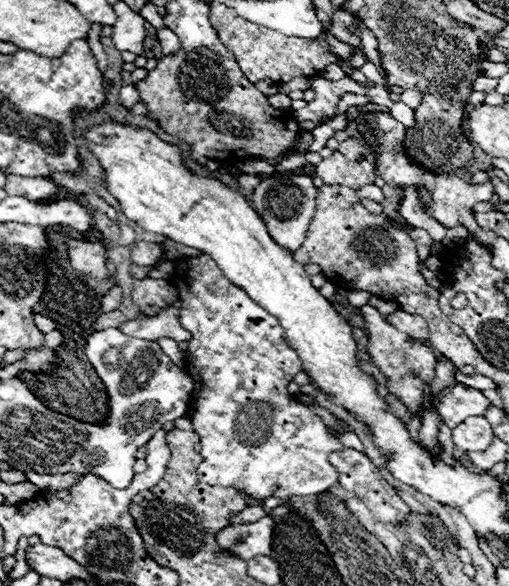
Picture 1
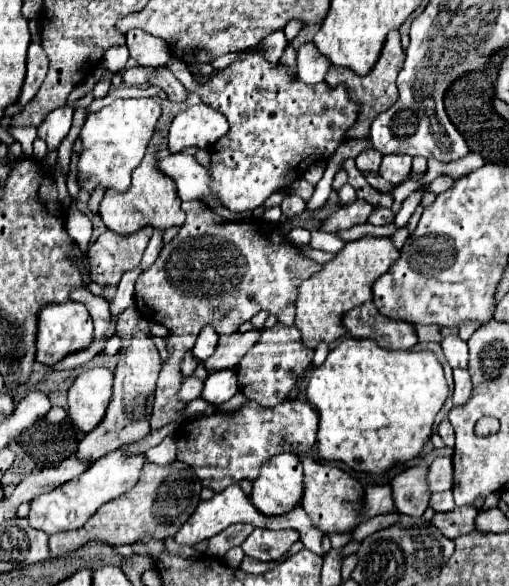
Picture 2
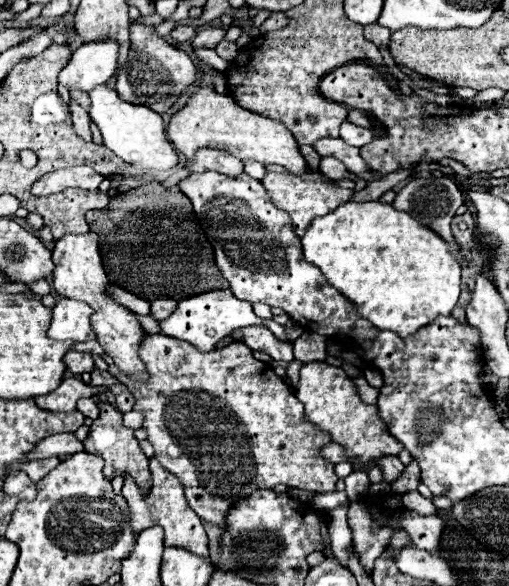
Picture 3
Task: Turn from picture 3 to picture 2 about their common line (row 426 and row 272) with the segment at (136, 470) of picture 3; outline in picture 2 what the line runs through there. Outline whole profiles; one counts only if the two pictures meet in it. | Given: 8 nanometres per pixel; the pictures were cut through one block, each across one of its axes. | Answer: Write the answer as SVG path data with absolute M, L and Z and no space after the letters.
M142 228L138 234L120 236L110 230L102 232L88 250L90 278L100 286L118 286L124 272L136 268L152 238L152 228Z

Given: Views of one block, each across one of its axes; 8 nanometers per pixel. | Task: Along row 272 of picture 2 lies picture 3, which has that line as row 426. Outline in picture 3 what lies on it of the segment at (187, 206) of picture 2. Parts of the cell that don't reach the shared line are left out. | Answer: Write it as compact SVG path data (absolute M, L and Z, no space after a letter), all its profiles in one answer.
M162 334L146 336L144 346L142 346L144 364L150 370L150 382L146 382L146 384L138 384L138 382L126 378L124 374L118 372L118 368L110 356L107 354L101 356L108 364L108 372L114 378L118 378L132 392L132 396L134 396L134 410L144 414L142 428L148 432L148 442L154 446L154 458L158 458L162 462L162 468L166 468L166 472L174 474L182 482L184 494L186 494L186 500L188 500L190 508L194 508L194 512L198 512L198 516L204 518L206 522L218 524L218 526L224 528L224 516L226 516L226 512L232 508L234 502L242 500L238 494L252 494L252 492L262 490L262 488L274 488L276 484L284 484L284 486L300 488L300 490L310 490L310 492L318 492L318 494L326 494L326 492L334 492L336 490L338 476L334 472L334 464L330 464L324 458L318 458L316 456L318 450L330 442L330 438L324 432L318 432L318 428L314 424L304 422L304 418L302 418L302 404L294 396L294 390L288 384L284 384L284 380L280 376L276 376L274 370L268 364L256 360L252 356L252 350L246 348L244 344L234 342L234 344L226 346L226 348L220 348L220 350L214 350L214 352L198 352L192 344L188 344L184 340L176 340L176 338L162 336Z

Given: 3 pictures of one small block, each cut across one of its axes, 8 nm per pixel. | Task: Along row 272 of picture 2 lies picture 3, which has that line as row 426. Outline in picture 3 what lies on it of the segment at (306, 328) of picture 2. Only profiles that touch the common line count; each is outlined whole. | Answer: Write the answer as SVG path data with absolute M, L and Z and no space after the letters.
M324 362L304 364L300 368L296 398L304 404L308 422L326 432L332 442L340 444L346 450L346 462L356 460L360 464L370 464L376 462L378 456L398 456L404 450L404 446L394 440L382 426L384 422L378 418L378 408L360 402L352 380L342 368L334 368Z

